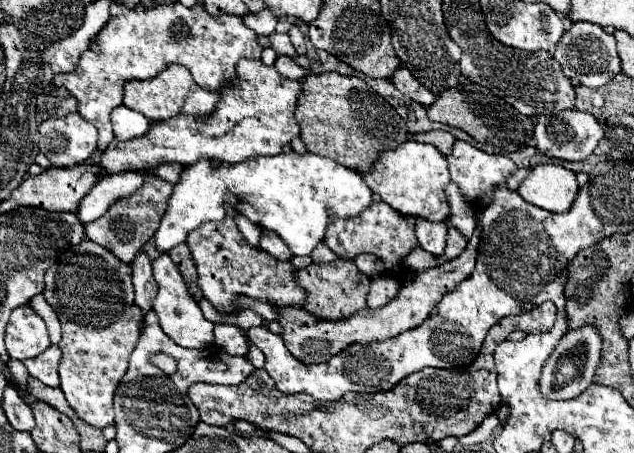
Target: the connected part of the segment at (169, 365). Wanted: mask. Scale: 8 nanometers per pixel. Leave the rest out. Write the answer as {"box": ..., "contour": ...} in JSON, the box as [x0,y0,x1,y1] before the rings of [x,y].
{"box":[154,354,176,374],"contour":[[[166,354],[156,355],[154,362],[156,362],[156,366],[160,366],[160,368],[162,368],[166,374],[172,374],[172,372],[176,372],[176,363],[171,357]]]}

